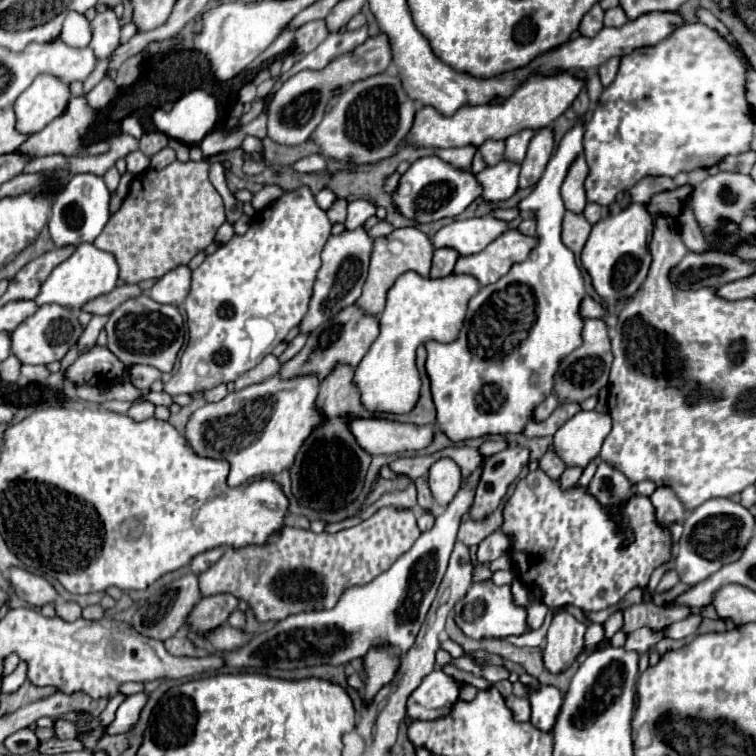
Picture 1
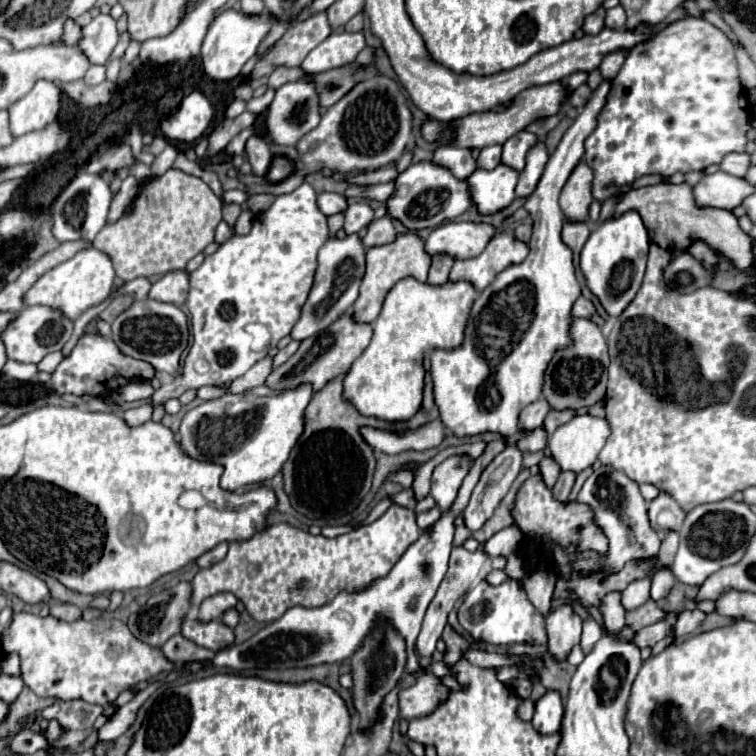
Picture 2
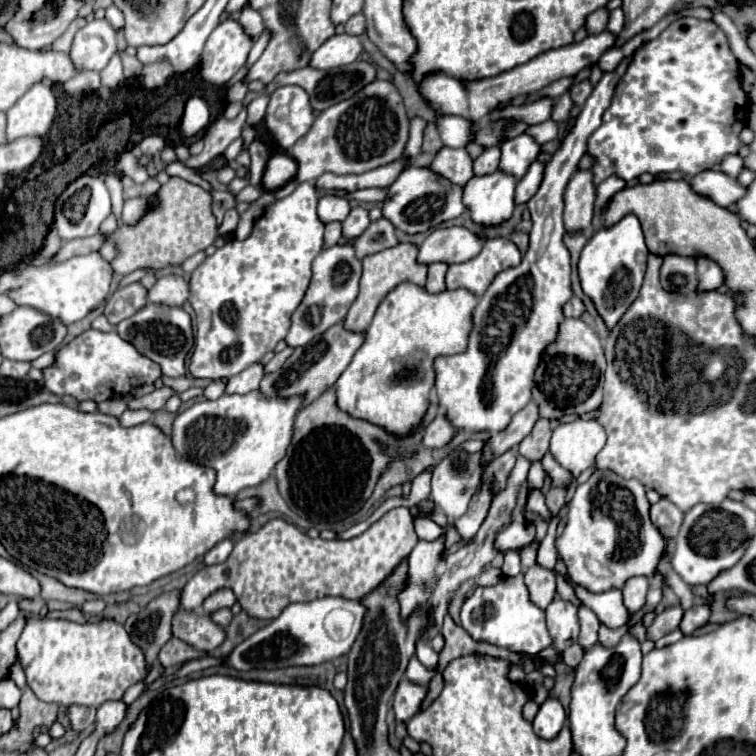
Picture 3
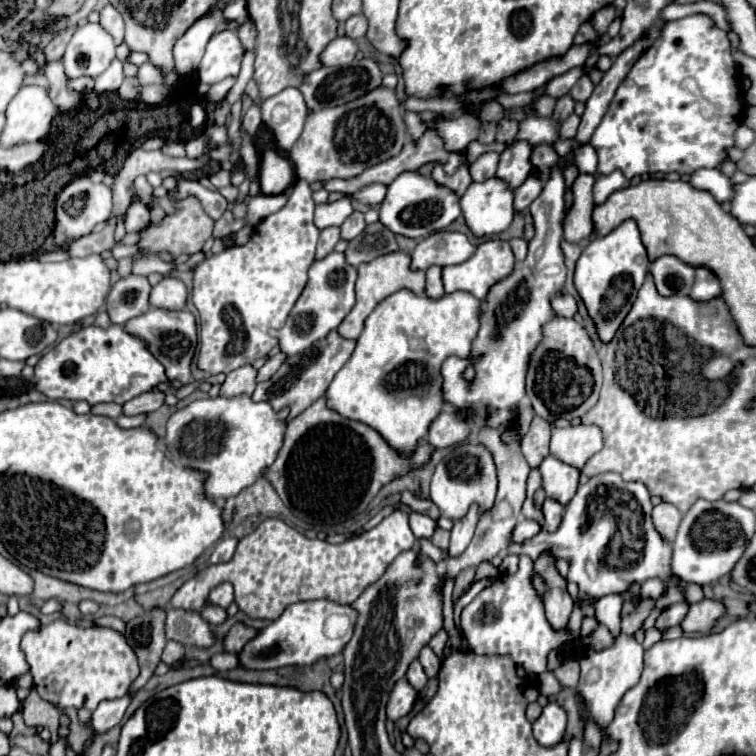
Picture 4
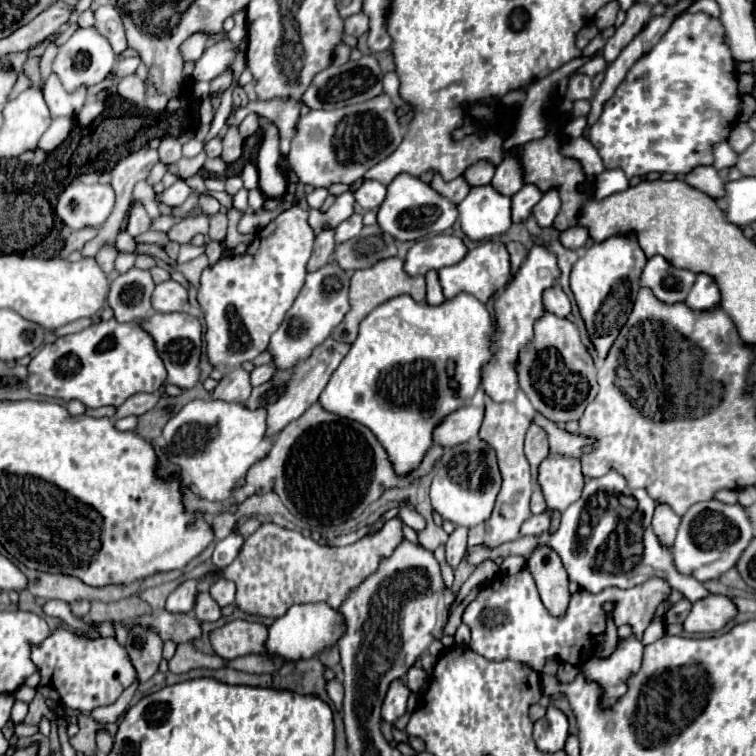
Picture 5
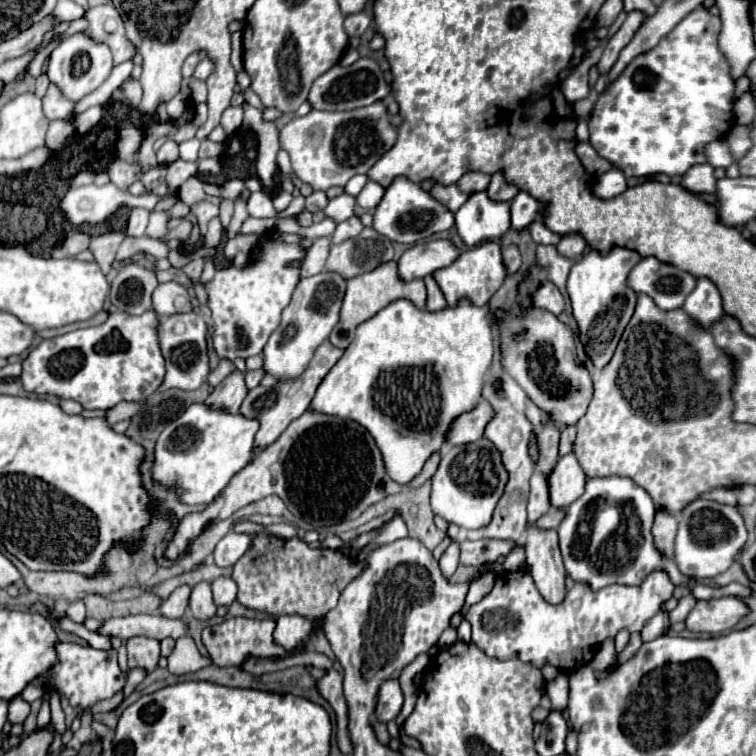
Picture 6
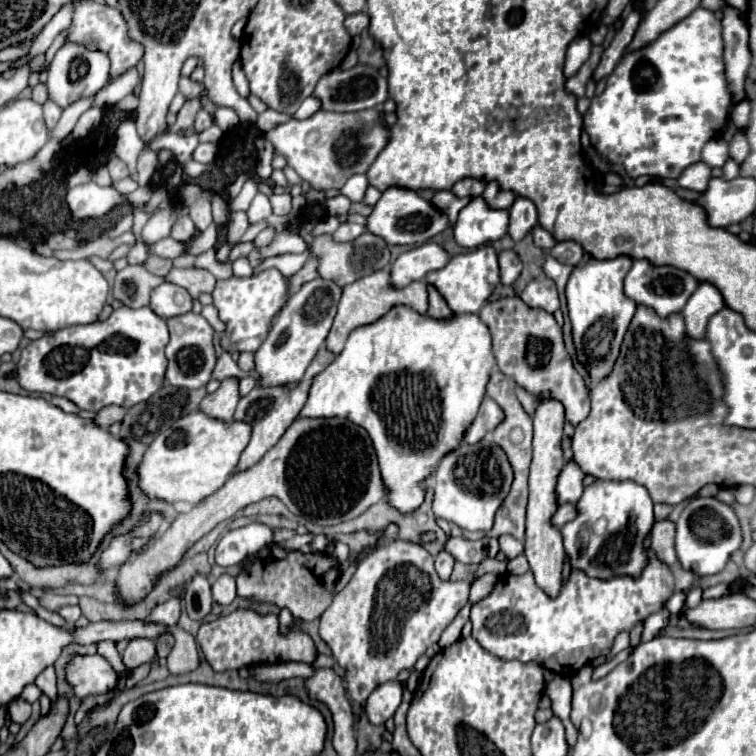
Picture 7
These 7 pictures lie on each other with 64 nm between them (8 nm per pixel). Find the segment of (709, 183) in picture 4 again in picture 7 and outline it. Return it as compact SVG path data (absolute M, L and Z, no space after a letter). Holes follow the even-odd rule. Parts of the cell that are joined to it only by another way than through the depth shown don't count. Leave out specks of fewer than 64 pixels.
M696 162L682 172L682 176L678 178L678 186L696 190L696 192L704 192L704 188L708 188L708 180L712 178L710 172L712 172L712 168L708 164Z

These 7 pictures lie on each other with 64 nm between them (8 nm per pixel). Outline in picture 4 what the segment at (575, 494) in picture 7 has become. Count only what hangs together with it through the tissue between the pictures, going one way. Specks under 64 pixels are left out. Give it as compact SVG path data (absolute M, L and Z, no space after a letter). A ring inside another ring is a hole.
M546 456L538 468L542 472L542 488L546 490L546 496L550 496L550 498L558 500L562 506L566 506L568 500L576 492L580 472L552 456Z

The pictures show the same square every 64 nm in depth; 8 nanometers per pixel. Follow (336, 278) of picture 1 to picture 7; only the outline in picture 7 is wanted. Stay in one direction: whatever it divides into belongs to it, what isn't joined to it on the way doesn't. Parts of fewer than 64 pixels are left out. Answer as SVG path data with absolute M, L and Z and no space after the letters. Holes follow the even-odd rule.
M314 278L302 284L302 288L290 296L286 306L274 320L268 338L254 354L260 386L296 384L302 378L302 374L306 372L308 364L312 362L312 358L316 356L318 348L324 344L332 328L340 296L342 288L334 280L324 280L324 278Z

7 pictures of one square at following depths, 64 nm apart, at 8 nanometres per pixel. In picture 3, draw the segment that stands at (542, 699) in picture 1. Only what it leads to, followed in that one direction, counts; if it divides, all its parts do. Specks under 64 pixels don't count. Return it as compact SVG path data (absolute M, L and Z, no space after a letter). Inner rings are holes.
M548 696L546 702L540 706L536 718L534 718L534 732L540 736L540 738L554 738L562 726L564 726L564 720L566 720L566 712L560 704L558 698L554 696Z

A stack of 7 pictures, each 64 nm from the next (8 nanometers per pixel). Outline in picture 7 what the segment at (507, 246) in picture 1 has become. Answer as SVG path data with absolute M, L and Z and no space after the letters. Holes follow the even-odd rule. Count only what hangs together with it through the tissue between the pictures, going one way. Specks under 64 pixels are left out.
M480 246L470 252L452 256L450 262L426 276L426 282L436 286L436 290L444 296L450 310L456 314L464 312L478 312L484 302L490 298L494 288L500 284L500 266L498 266L498 252L492 246Z

